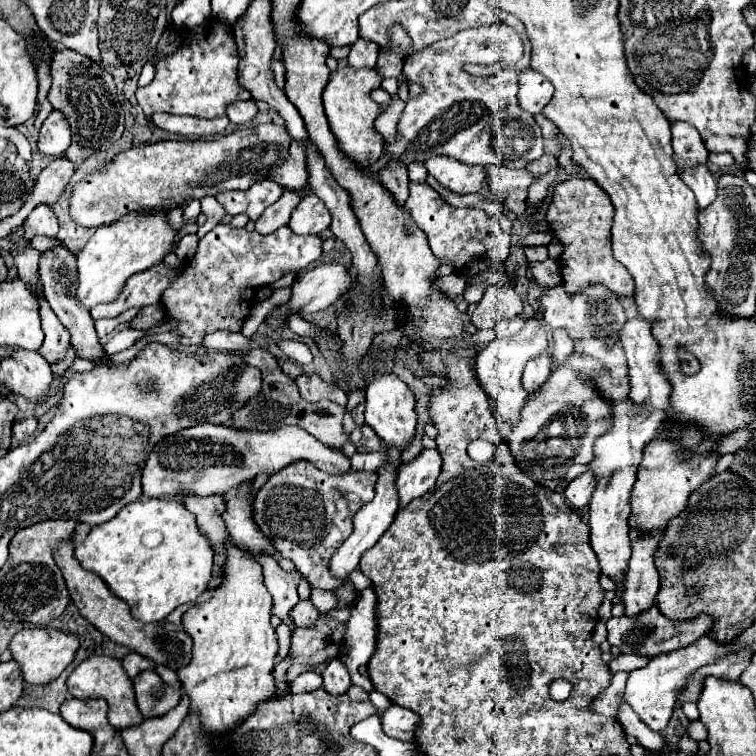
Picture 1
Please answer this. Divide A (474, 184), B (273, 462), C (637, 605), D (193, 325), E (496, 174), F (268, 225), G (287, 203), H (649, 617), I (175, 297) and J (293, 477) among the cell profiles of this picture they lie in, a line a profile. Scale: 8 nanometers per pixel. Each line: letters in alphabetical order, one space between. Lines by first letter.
A
B
C
D I
E
F G
H
J

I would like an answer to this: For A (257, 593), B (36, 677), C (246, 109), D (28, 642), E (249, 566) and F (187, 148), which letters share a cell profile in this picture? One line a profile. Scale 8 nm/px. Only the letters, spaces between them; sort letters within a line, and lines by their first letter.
A E
B D
C
F

